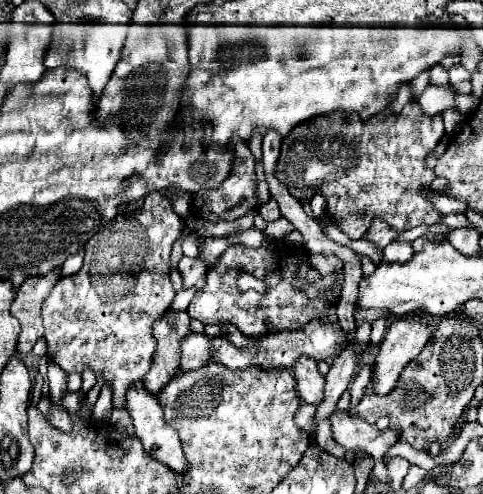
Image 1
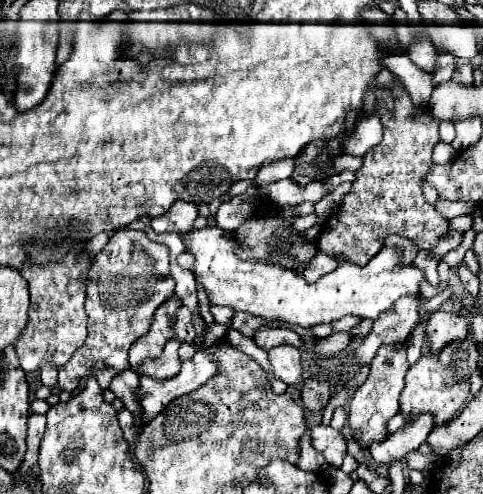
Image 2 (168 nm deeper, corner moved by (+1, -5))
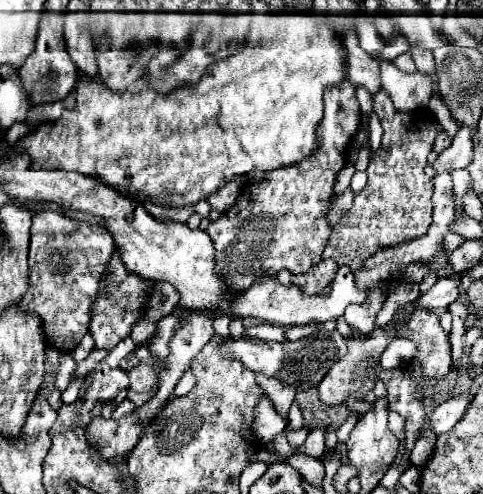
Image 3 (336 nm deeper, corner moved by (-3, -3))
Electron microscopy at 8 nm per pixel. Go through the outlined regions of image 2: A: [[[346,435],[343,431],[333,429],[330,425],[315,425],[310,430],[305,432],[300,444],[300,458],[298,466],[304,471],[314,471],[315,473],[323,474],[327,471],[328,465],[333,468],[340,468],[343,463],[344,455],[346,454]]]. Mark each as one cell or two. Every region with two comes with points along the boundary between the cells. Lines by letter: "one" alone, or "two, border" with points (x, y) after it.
A: two, border (310, 430), (308, 434), (310, 444), (329, 464)

